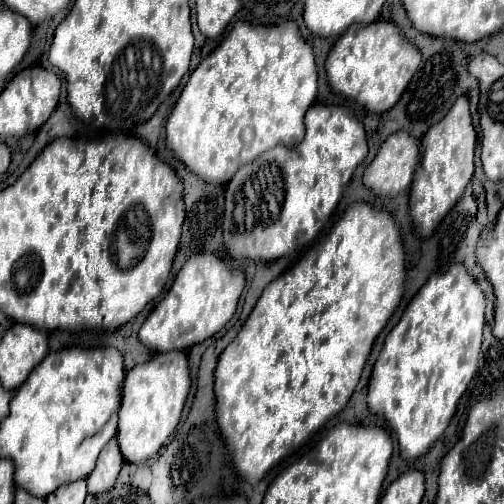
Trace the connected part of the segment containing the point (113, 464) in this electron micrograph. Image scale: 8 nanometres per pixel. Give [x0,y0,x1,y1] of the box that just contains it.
[86,437,124,495]

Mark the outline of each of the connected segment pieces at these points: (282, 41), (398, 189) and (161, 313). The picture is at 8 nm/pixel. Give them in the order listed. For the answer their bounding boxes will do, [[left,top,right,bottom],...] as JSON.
[[166,21,318,183],[364,131,420,197],[140,253,246,351]]

